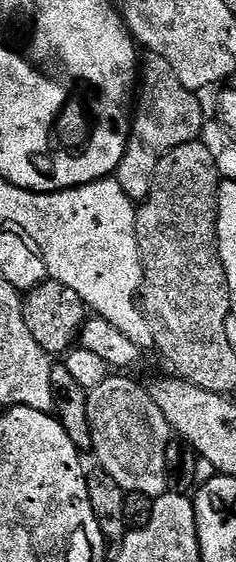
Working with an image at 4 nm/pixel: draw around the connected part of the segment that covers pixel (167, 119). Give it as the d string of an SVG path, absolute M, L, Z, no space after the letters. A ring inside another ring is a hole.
M149 53L140 60L139 90L135 95L135 114L131 119L129 140L127 149L123 153L123 161L119 161L115 172L117 184L121 186L123 193L127 193L129 199L134 201L148 199L155 177L155 169L159 169L159 161L163 161L163 157L167 157L167 153L171 153L171 149L202 138L207 111L206 108L201 108L201 103L197 99L200 98L194 92L188 91L183 85L183 81L179 81L179 77L175 77L175 69L171 69L171 65L167 65L167 61L163 61L163 57Z

